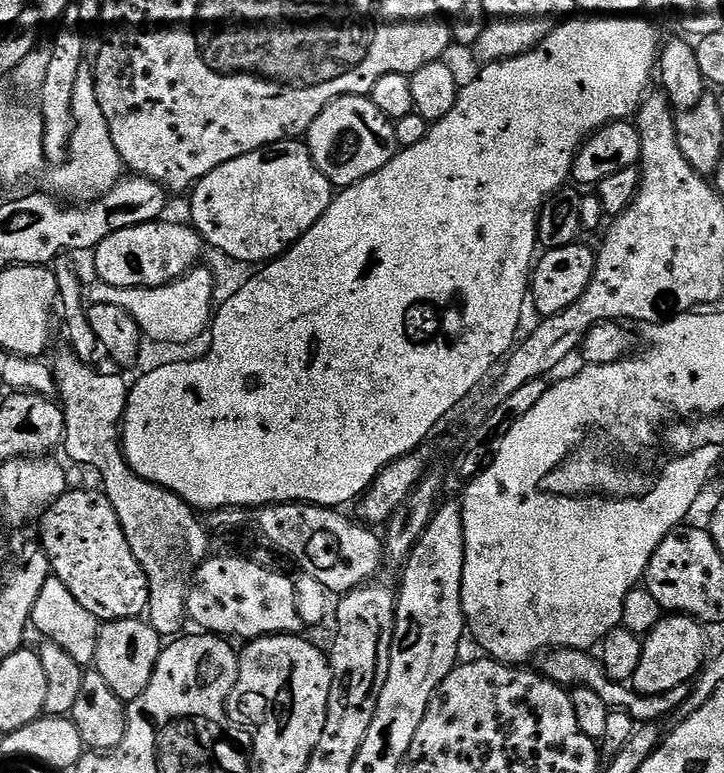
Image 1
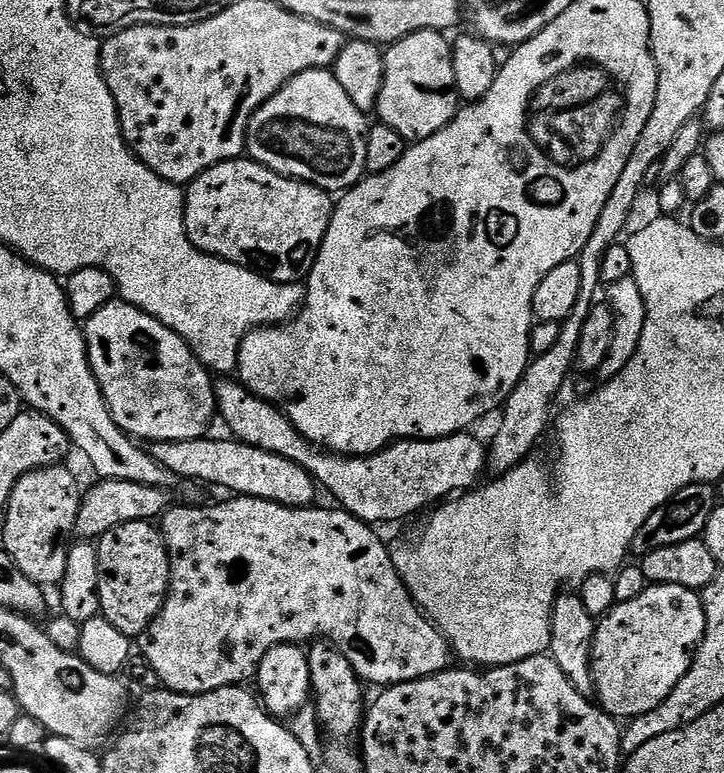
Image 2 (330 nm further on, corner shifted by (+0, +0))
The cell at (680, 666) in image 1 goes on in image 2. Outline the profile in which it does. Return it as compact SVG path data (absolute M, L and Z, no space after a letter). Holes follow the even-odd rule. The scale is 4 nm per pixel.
M654 584L636 598L615 603L608 613L599 618L594 634L592 677L599 707L613 718L631 718L646 714L654 710L654 706L666 702L670 690L674 690L674 686L682 682L686 670L690 670L696 647L702 642L705 630L704 602L695 588Z

